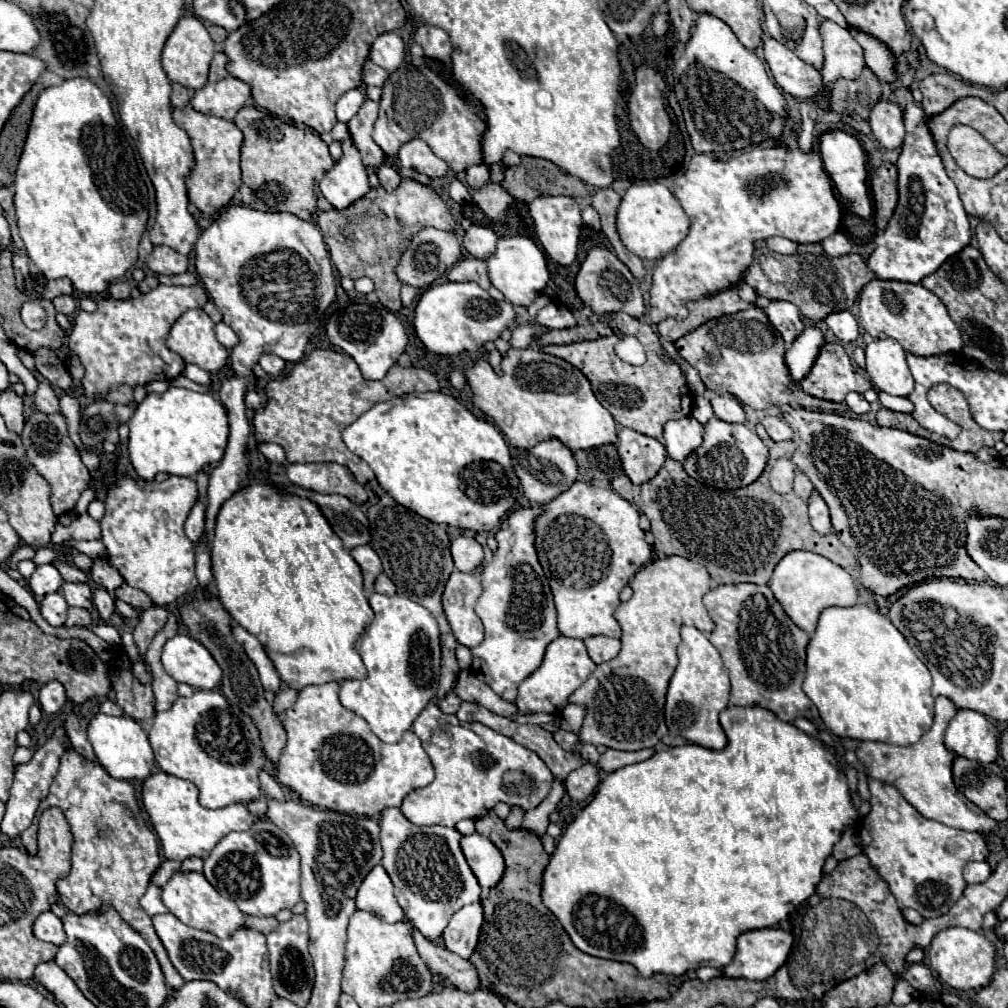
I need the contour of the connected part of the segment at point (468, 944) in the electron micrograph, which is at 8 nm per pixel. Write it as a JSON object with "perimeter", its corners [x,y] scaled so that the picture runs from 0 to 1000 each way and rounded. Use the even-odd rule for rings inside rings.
{"perimeter":[[[467,896],[455,902],[445,918],[439,924],[439,936],[447,945],[465,951],[475,934],[475,924],[479,918],[479,902],[477,896]]]}

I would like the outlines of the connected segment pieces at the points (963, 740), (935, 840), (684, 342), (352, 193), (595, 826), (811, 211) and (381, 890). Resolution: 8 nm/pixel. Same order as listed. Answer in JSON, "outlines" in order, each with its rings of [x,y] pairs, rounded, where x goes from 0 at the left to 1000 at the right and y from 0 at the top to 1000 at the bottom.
{"outlines":[[[[951,703],[938,729],[941,729],[941,745],[953,745],[957,753],[973,757],[989,753],[989,723],[969,705]]],[[[862,775],[864,807],[856,813],[852,824],[856,846],[864,858],[882,876],[884,886],[890,890],[892,902],[908,902],[916,910],[932,910],[953,890],[959,880],[955,860],[961,854],[978,854],[978,833],[973,826],[957,826],[930,814],[914,811],[906,801],[886,783],[874,775]]],[[[753,305],[705,316],[689,328],[672,336],[670,344],[672,350],[693,368],[695,378],[701,386],[709,390],[721,388],[737,402],[743,402],[747,406],[783,401],[788,405],[797,404],[816,410],[838,410],[841,407],[837,399],[824,400],[803,394],[794,383],[787,388],[783,386],[783,368],[779,366],[777,358],[779,340],[775,338],[775,332],[763,322],[763,316]]],[[[348,138],[340,140],[340,156],[332,162],[332,166],[316,180],[316,188],[320,195],[330,203],[330,207],[340,209],[366,189],[364,170],[358,162],[358,154],[348,142]]],[[[721,701],[717,707],[715,707],[715,721],[723,733],[721,741],[717,745],[703,745],[695,739],[676,739],[676,741],[664,741],[664,743],[658,743],[658,745],[652,745],[646,753],[642,755],[636,755],[636,757],[630,757],[630,759],[622,759],[622,761],[616,761],[608,767],[602,767],[598,771],[598,775],[594,777],[592,781],[592,787],[590,791],[586,793],[586,797],[568,813],[568,816],[561,822],[561,826],[557,828],[555,836],[553,836],[553,844],[547,848],[547,854],[539,866],[539,896],[545,904],[551,906],[551,910],[557,914],[557,918],[561,920],[561,924],[564,926],[566,934],[570,936],[572,941],[576,941],[578,945],[582,947],[588,947],[588,949],[596,949],[596,951],[606,951],[606,953],[618,953],[618,955],[626,955],[632,959],[632,963],[638,967],[638,969],[646,969],[650,965],[660,965],[660,967],[678,967],[686,961],[693,961],[693,959],[719,959],[723,957],[723,953],[727,951],[729,947],[729,934],[735,926],[739,924],[745,924],[745,922],[757,922],[757,920],[767,920],[771,918],[773,914],[781,912],[781,908],[791,900],[795,898],[797,894],[801,894],[805,888],[807,888],[807,882],[811,878],[811,874],[814,874],[814,862],[816,862],[816,856],[818,852],[824,848],[826,844],[826,838],[834,832],[834,826],[836,822],[840,822],[844,818],[844,814],[850,809],[850,803],[846,801],[844,797],[844,789],[842,789],[842,781],[840,781],[840,771],[836,767],[836,763],[832,761],[832,757],[828,755],[826,747],[822,747],[814,735],[811,733],[805,733],[803,729],[799,729],[797,725],[793,725],[789,719],[785,717],[779,717],[779,715],[771,715],[771,711],[767,711],[767,707],[759,707],[759,703],[731,703],[731,701]]],[[[785,132],[779,136],[781,146],[749,146],[747,150],[723,158],[711,160],[705,154],[688,154],[684,166],[674,172],[668,180],[668,193],[674,197],[676,205],[686,217],[686,229],[676,239],[670,251],[660,253],[650,261],[648,285],[646,285],[646,316],[654,320],[660,314],[682,314],[682,297],[695,297],[715,287],[727,285],[737,277],[743,259],[747,259],[747,241],[761,235],[781,235],[789,241],[813,241],[826,233],[834,223],[834,201],[826,191],[818,168],[814,168],[813,152],[795,152],[791,146],[791,136]]],[[[372,858],[360,872],[354,890],[354,902],[370,906],[384,916],[394,916],[400,912],[400,902],[394,898],[390,876],[380,858]]]]}

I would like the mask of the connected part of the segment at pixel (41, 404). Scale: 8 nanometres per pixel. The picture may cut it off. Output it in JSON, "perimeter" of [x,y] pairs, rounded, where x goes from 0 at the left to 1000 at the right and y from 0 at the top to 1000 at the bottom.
{"perimeter":[[[49,380],[39,382],[39,386],[35,390],[35,404],[37,404],[37,408],[41,408],[45,412],[59,408],[59,394],[55,392],[55,388]]]}

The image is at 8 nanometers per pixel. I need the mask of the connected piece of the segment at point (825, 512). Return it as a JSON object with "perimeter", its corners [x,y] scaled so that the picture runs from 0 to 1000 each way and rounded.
{"perimeter":[[[807,491],[807,493],[805,493],[803,513],[805,513],[805,519],[807,519],[809,527],[813,527],[813,529],[822,529],[822,527],[824,527],[822,503],[818,501],[818,497],[816,497],[813,491]]]}

